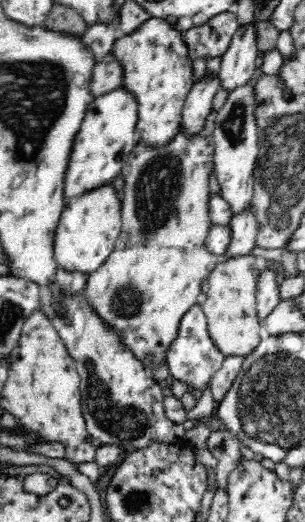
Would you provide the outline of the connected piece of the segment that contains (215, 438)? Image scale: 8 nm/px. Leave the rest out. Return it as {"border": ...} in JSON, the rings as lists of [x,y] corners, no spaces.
{"border":[[[218,429],[210,433],[206,444],[208,444],[207,449],[218,459],[215,470],[217,486],[222,485],[222,489],[228,491],[228,476],[242,461],[242,449],[238,438],[226,429]]]}

